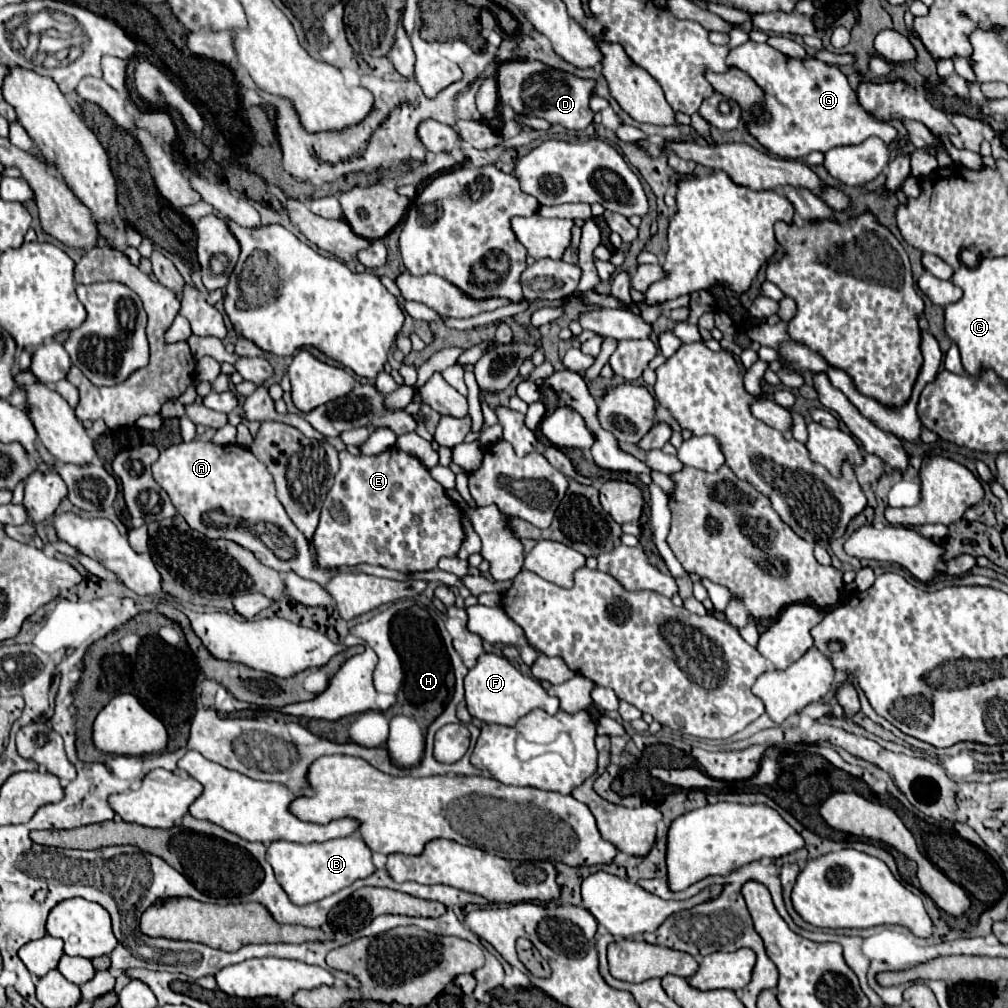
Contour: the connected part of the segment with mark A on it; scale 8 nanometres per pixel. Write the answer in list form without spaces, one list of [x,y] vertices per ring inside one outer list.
[[[199,439],[189,441],[189,443],[181,441],[177,445],[167,447],[161,453],[157,463],[153,465],[153,477],[169,493],[173,505],[177,507],[177,513],[185,517],[185,521],[189,523],[191,529],[197,529],[197,531],[205,533],[207,537],[231,539],[231,541],[239,543],[241,547],[249,549],[251,553],[255,553],[255,557],[263,565],[269,565],[271,569],[279,571],[279,573],[293,569],[297,575],[309,577],[321,585],[325,581],[329,581],[331,571],[313,569],[309,541],[295,527],[295,523],[285,513],[281,501],[277,499],[271,473],[267,471],[267,467],[261,461],[257,461],[257,457],[249,449],[245,449],[241,445],[215,445],[211,441],[199,441]]]

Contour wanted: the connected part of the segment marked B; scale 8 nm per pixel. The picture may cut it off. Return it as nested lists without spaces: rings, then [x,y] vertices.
[[[359,835],[331,839],[325,843],[307,843],[307,845],[291,841],[273,841],[267,849],[267,861],[275,871],[277,883],[283,887],[283,891],[295,905],[321,901],[349,887],[353,881],[365,879],[375,873],[371,849]]]

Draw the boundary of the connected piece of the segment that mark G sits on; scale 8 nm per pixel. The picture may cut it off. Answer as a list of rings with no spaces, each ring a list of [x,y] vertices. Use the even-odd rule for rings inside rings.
[[[747,41],[729,51],[727,65],[745,71],[763,89],[763,101],[749,113],[751,121],[747,123],[747,131],[769,153],[781,159],[799,159],[813,151],[827,153],[833,147],[859,145],[873,135],[881,137],[885,143],[897,139],[897,129],[893,125],[877,121],[859,105],[857,93],[835,65],[821,63],[813,57],[793,59],[767,43],[755,41]],[[797,69],[801,69],[801,93],[797,93]],[[763,111],[769,115],[769,121],[757,121]]]

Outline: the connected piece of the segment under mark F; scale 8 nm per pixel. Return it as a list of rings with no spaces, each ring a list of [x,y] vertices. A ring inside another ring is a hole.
[[[483,653],[477,659],[477,665],[467,673],[465,677],[465,701],[467,709],[473,717],[485,721],[485,723],[497,723],[513,727],[523,715],[527,715],[533,709],[545,709],[549,715],[555,715],[559,711],[559,699],[551,697],[539,681],[521,675],[505,657],[499,657],[495,653]]]

